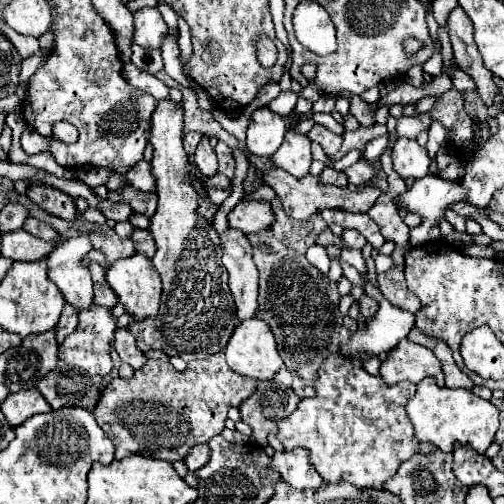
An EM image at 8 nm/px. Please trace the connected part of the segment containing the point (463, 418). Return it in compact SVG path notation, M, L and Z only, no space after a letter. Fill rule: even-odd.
M425 378L417 384L417 394L409 400L407 414L415 426L417 438L431 442L441 452L451 452L457 440L459 444L467 444L479 454L485 454L499 428L499 410L489 400L475 396L471 390L439 388L433 378Z

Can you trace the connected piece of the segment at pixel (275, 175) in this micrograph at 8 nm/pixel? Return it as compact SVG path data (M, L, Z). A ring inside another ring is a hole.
M273 168L271 172L267 172L263 176L263 180L265 180L267 186L271 186L277 192L277 196L279 196L287 216L291 216L295 220L307 220L313 214L317 214L321 210L327 210L327 208L341 208L341 210L347 210L347 212L353 212L353 214L357 214L357 212L365 214L377 202L377 198L383 194L377 184L367 184L365 188L357 188L357 190L351 192L349 188L339 188L339 186L323 184L313 174L307 174L305 178L295 178L295 176L287 174L281 168Z

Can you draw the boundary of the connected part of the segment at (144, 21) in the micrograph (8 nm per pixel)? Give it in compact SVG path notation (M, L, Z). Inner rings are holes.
M143 8L133 14L135 32L133 42L143 48L161 48L161 42L167 34L167 24L163 22L157 8Z

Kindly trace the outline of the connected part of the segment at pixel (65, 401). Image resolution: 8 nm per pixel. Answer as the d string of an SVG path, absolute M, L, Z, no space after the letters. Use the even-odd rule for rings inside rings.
M91 306L79 314L79 326L73 334L65 338L59 348L59 362L57 368L51 370L39 384L39 392L51 404L53 410L63 406L85 406L93 410L99 398L99 386L105 374L111 370L111 356L109 356L109 342L115 334L115 318L111 316L111 308Z

